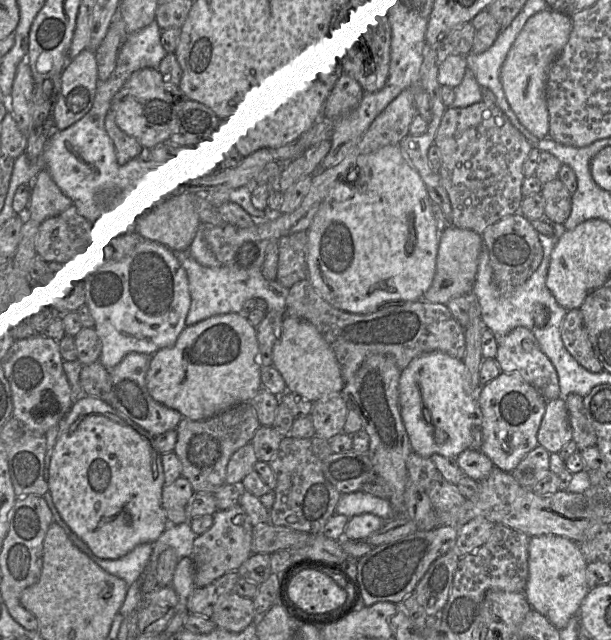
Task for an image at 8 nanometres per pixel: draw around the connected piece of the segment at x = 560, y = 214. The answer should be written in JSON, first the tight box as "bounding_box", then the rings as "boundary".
{"bounding_box":[541,178,572,224],"boundary":[[[559,178],[542,186],[541,195],[545,201],[545,215],[555,223],[563,224],[572,208],[572,194]]]}

